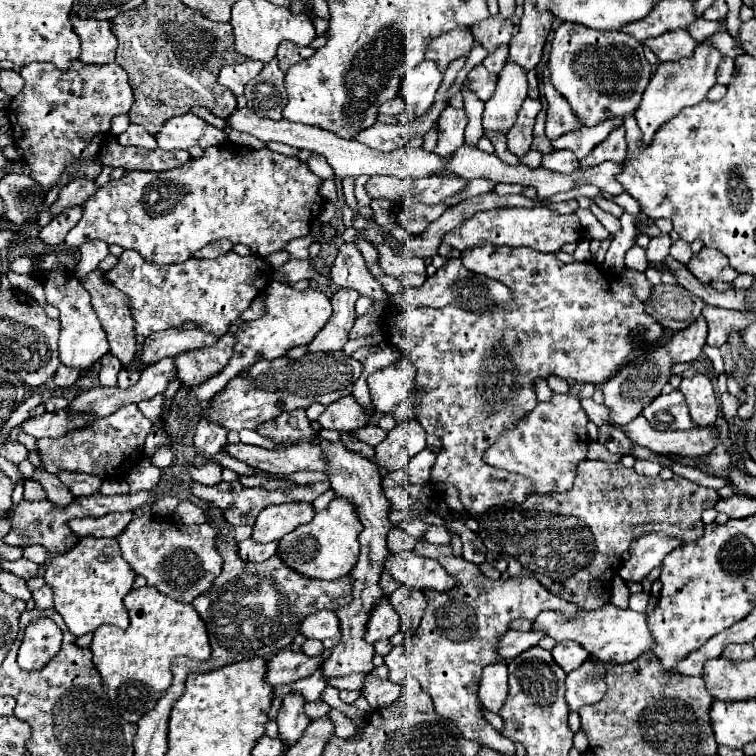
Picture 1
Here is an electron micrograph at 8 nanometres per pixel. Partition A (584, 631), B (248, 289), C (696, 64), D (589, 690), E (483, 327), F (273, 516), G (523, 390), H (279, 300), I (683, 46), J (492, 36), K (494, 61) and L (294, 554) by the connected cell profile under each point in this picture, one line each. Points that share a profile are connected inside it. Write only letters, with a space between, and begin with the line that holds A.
A
B
C
D
E G
F
H
I
J
K
L

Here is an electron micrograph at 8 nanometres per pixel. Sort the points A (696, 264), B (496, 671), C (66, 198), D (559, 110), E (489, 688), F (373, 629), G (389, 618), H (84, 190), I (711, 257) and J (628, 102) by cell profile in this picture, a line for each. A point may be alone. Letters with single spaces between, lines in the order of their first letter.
A I
B E
C H
D
F G
J

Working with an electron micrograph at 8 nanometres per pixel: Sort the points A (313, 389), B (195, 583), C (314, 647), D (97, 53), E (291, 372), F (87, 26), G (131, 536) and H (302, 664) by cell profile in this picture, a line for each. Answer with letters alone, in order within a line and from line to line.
A E
B G
C
D F
H

